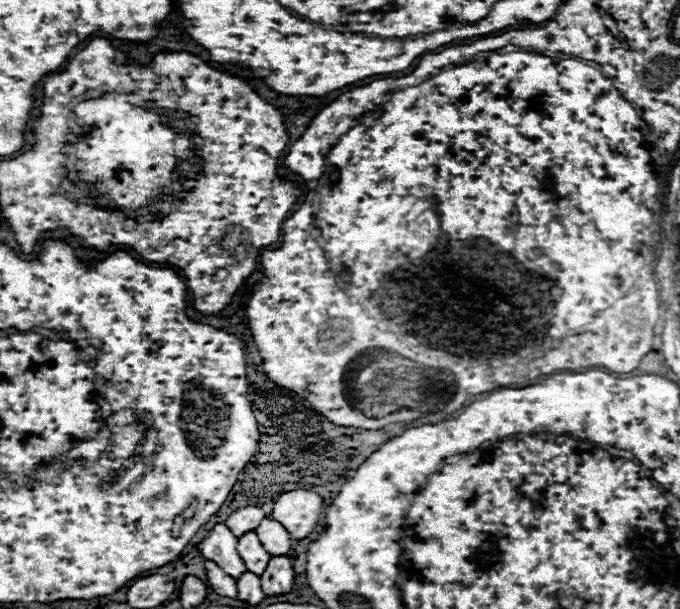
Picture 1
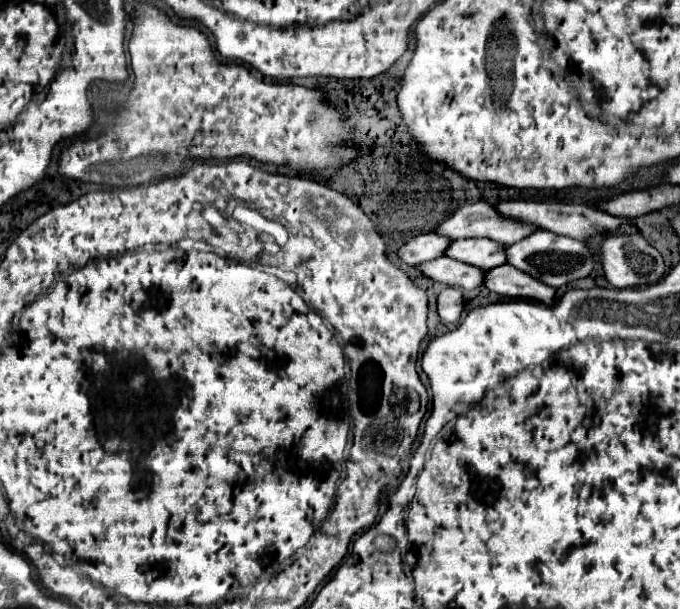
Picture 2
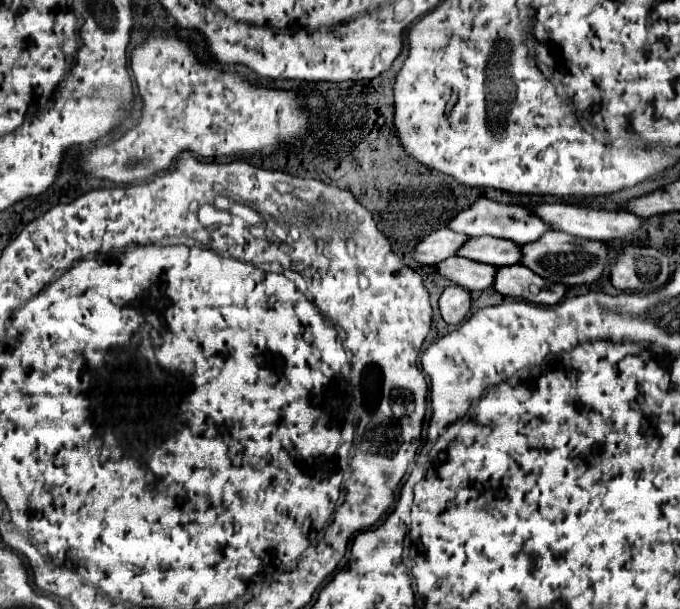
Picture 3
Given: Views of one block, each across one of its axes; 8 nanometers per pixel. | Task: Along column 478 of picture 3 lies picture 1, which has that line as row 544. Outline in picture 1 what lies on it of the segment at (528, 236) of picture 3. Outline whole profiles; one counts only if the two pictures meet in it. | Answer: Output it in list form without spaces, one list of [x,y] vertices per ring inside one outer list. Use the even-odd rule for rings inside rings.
[[[216,524],[198,544],[198,548],[206,560],[214,560],[226,574],[232,574],[238,580],[246,566],[244,560],[238,556],[236,542],[236,536],[228,530],[226,524]]]

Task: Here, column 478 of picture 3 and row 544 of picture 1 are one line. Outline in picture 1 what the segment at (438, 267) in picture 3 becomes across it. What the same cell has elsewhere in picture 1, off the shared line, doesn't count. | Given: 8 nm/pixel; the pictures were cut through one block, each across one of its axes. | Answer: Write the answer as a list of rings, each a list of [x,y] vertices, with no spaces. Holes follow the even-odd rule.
[[[264,518],[264,522],[260,522],[260,526],[256,528],[256,534],[264,546],[264,550],[268,550],[270,556],[276,556],[276,554],[286,554],[290,550],[290,534],[288,530],[272,520],[272,518]]]

